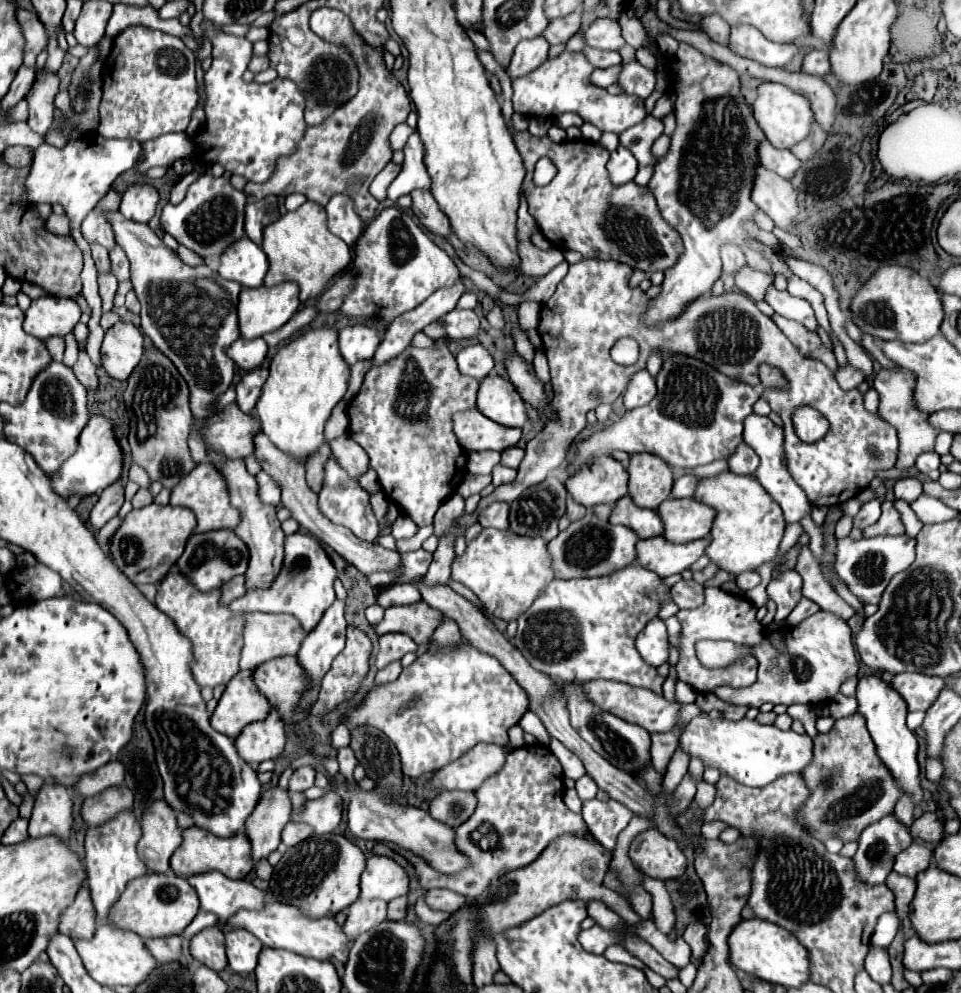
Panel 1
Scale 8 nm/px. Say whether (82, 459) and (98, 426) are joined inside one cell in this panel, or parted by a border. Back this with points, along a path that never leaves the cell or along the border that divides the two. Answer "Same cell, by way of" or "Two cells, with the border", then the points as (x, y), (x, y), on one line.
Same cell, by way of (94, 443)

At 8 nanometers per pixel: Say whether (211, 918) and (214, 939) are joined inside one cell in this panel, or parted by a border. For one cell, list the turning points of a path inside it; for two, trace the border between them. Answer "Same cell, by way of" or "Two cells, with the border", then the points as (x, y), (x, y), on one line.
Two cells, with the border (190, 940), (197, 933), (203, 931), (203, 929), (208, 929), (209, 927), (219, 925)

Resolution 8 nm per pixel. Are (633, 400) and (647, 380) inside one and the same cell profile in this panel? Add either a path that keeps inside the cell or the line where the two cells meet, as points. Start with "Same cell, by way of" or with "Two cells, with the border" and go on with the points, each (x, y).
Same cell, by way of (633, 397)

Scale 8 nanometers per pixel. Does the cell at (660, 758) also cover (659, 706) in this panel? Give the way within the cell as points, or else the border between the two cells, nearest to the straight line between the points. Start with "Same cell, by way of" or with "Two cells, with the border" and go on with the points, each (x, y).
Two cells, with the border (650, 734), (668, 733), (674, 730), (682, 729)

